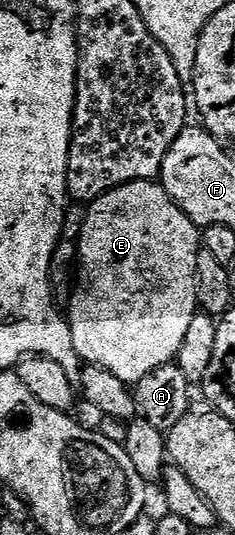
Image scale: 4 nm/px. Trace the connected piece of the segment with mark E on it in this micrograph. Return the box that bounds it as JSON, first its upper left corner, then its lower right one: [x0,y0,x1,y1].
[65,181,200,383]

